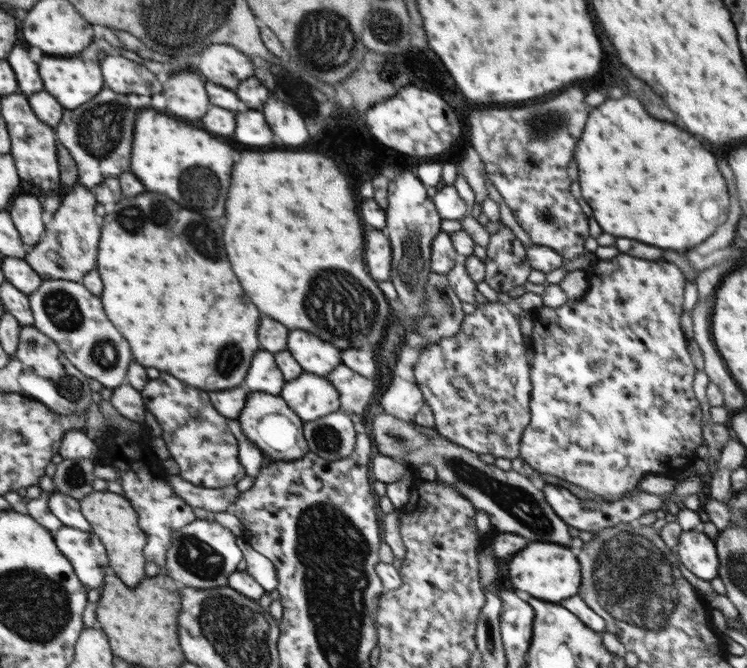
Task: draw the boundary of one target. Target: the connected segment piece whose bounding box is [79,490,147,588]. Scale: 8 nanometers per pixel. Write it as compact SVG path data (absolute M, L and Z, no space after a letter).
M92 491L79 500L82 514L90 523L91 532L98 536L107 550L110 571L126 586L136 587L146 576L143 550L147 543L146 535L139 526L139 516L130 501L111 491Z

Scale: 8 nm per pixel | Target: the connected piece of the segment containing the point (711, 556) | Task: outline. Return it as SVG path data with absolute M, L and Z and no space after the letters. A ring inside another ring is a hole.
M700 530L682 532L676 556L681 567L686 567L702 580L711 581L719 576L720 562L715 542Z

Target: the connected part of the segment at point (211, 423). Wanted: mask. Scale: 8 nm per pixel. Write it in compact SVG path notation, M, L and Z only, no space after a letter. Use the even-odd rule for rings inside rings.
M160 374L160 378L146 383L140 394L142 395L146 410L154 414L154 418L156 418L158 424L162 427L163 433L161 437L164 439L166 448L172 455L171 458L178 463L180 477L191 482L194 486L222 488L235 485L246 476L246 468L238 460L239 442L228 428L229 419L222 416L212 406L208 392L204 392L200 388L194 388L192 385L186 386L186 384L182 384L180 380L176 380L176 378L168 376L168 374Z

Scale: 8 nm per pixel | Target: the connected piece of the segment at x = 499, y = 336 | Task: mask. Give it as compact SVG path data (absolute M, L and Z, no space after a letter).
M500 301L480 303L476 312L465 315L458 334L444 337L422 349L412 366L415 383L422 391L425 402L433 410L435 429L449 442L466 448L476 455L490 454L498 458L516 458L520 455L522 432L530 422L532 382L526 347L519 320L512 307Z

